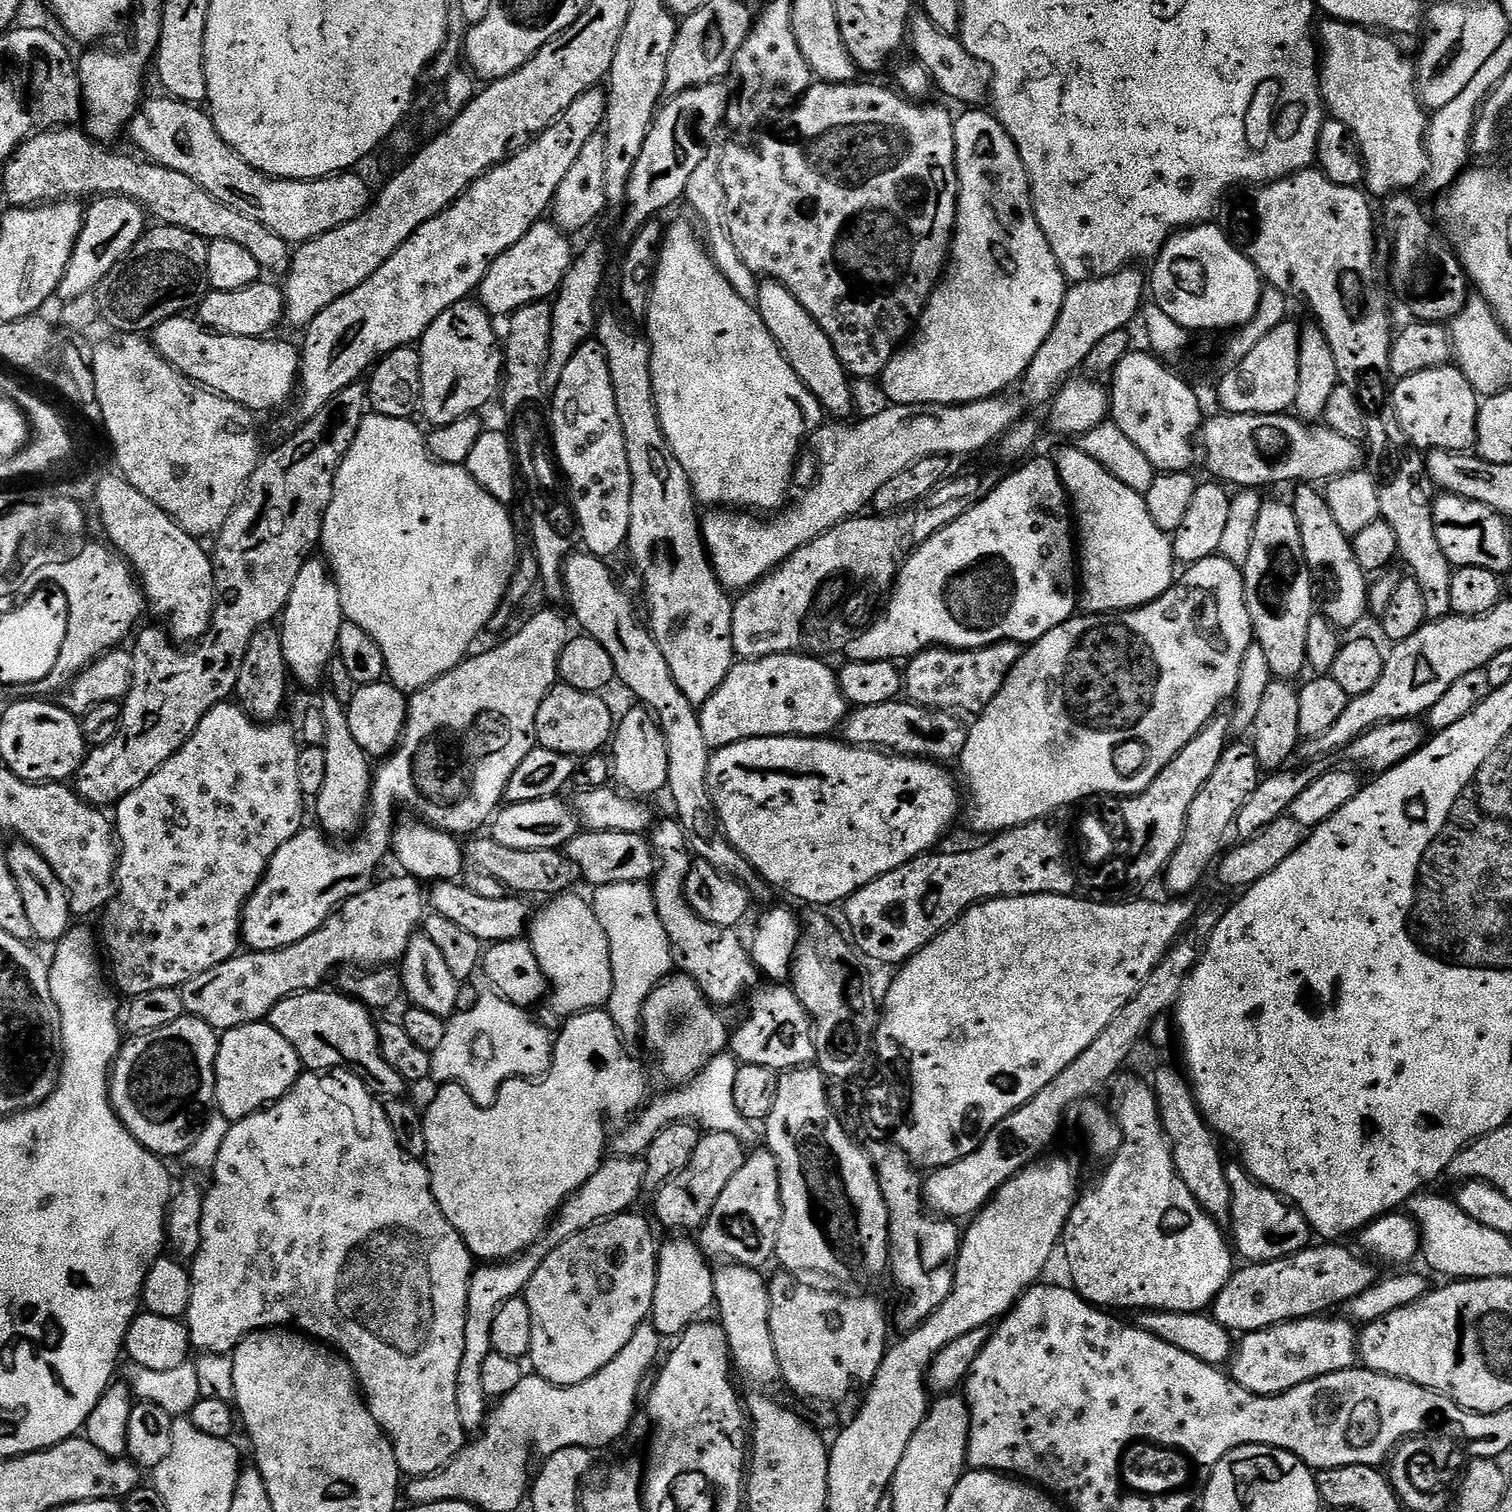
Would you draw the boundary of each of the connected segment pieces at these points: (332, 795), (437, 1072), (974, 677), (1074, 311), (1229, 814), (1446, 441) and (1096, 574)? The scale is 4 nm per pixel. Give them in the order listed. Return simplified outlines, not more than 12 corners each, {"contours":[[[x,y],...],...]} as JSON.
{"contours":[[[325,696],[319,827],[352,838],[370,811],[374,764],[347,707]],[[496,992],[446,1022],[431,1081],[488,1108],[552,1067],[553,1033]],[[1012,640],[925,648],[903,691],[927,708],[979,714],[1018,662]],[[1129,266],[1073,283],[1023,374],[1025,401],[1051,405],[1106,334],[1146,300]],[[1229,743],[1190,802],[1166,869],[1180,898],[1225,851],[1262,769],[1251,743]],[[1459,368],[1401,376],[1390,408],[1419,450],[1476,447],[1481,401]],[[1078,446],[1054,455],[1078,529],[1078,604],[1124,612],[1174,583],[1143,495]]]}

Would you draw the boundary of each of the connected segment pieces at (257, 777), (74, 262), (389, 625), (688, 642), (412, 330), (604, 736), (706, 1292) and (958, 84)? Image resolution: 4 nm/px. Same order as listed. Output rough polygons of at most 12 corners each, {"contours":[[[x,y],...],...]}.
{"contours":[[[215,704],[115,805],[125,997],[237,955],[306,824],[297,729]],[[128,196],[87,205],[59,299],[89,295],[144,237]],[[365,415],[320,548],[405,694],[468,659],[509,505]],[[601,315],[650,631],[695,706],[738,657],[652,345]],[[603,87],[309,324],[305,421],[469,299],[605,127]],[[558,682],[538,708],[539,747],[573,758],[614,735],[603,695]],[[692,1238],[661,1243],[650,1323],[679,1338],[713,1307]],[[922,10],[910,21],[915,59],[950,99],[980,106],[992,71]]]}

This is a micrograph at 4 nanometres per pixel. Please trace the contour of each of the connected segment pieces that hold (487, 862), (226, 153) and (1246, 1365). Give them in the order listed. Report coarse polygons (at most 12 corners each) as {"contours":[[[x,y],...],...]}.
{"contours":[[[491,838],[463,845],[467,863],[524,898],[577,883],[561,849],[510,850]],[[145,99],[132,140],[299,246],[370,207],[349,170],[278,180],[203,107]],[[1321,1314],[1243,1333],[1238,1386],[1277,1396],[1357,1367],[1357,1325]]]}

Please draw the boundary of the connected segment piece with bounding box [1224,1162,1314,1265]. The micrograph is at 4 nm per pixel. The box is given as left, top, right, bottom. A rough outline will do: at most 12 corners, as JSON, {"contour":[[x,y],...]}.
{"contour":[[1239,1162],[1230,1240],[1249,1265],[1298,1255],[1313,1230],[1295,1204]]}

